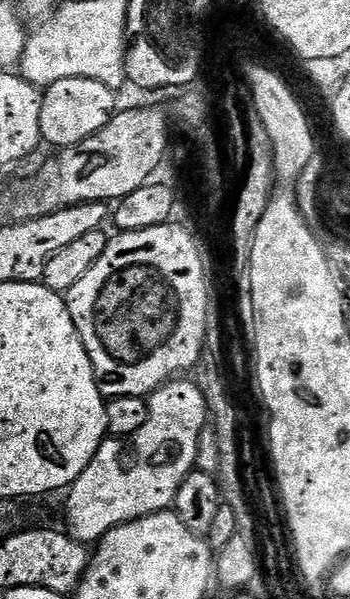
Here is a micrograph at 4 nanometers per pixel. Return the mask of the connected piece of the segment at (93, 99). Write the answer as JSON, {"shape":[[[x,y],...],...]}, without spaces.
{"shape":[[[63,78],[59,82],[48,85],[41,98],[41,113],[39,114],[39,130],[41,139],[53,150],[74,148],[91,138],[118,111],[118,93],[108,88],[103,82],[91,78]]]}

